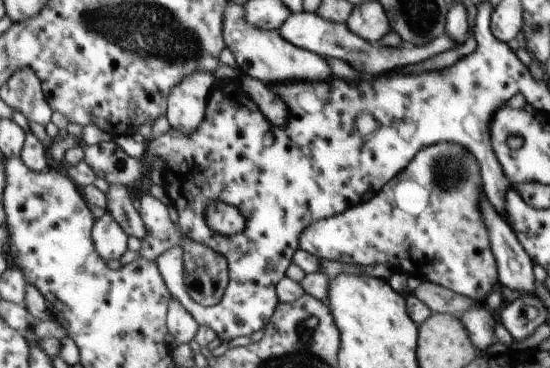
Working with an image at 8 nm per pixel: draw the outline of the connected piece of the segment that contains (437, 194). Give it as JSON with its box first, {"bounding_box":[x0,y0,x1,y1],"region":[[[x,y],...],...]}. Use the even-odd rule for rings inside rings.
{"bounding_box":[301,143,500,304],"region":[[[450,143],[446,147],[422,149],[420,153],[416,153],[416,157],[410,161],[410,165],[402,173],[398,173],[394,179],[390,179],[380,189],[380,193],[374,195],[370,201],[360,203],[358,207],[349,206],[348,209],[343,210],[344,213],[338,214],[336,217],[332,216],[330,219],[321,219],[311,223],[310,227],[306,227],[301,235],[301,249],[304,249],[310,255],[316,255],[320,260],[326,259],[344,264],[352,263],[352,265],[363,265],[364,267],[376,264],[386,265],[392,274],[399,273],[408,277],[418,277],[422,282],[429,280],[456,293],[470,297],[476,304],[482,304],[484,299],[488,297],[488,291],[500,281],[500,276],[498,275],[497,259],[494,256],[493,248],[490,247],[490,233],[486,229],[486,219],[484,217],[480,219],[480,213],[478,213],[478,205],[480,205],[478,197],[480,197],[480,189],[482,189],[482,183],[480,183],[478,177],[480,177],[478,175],[478,165],[476,165],[474,157],[470,153],[466,153],[464,147],[458,147],[458,143]],[[460,177],[468,177],[468,179],[476,179],[476,181],[454,181],[454,179],[460,179]]]}

